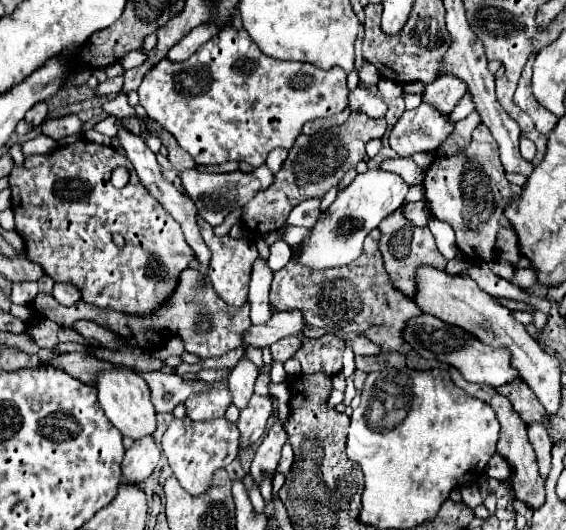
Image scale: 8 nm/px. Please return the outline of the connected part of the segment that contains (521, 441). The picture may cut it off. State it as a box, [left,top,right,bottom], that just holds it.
[448,367,544,509]

